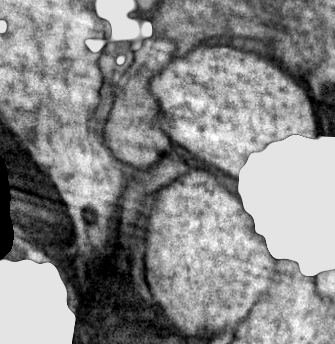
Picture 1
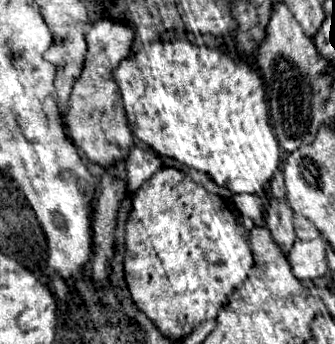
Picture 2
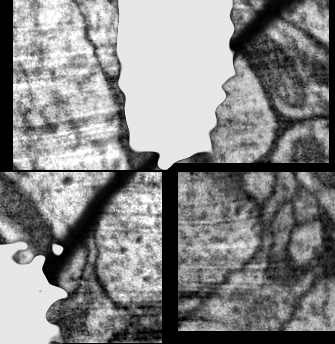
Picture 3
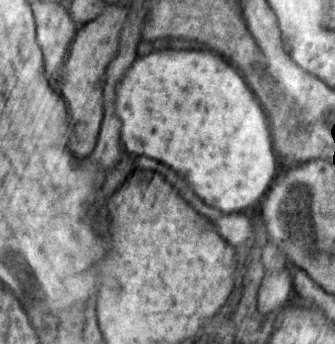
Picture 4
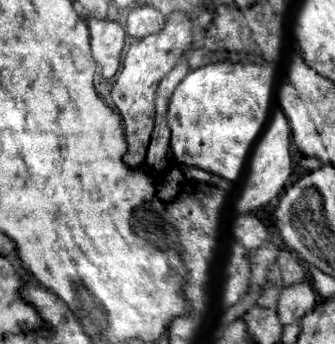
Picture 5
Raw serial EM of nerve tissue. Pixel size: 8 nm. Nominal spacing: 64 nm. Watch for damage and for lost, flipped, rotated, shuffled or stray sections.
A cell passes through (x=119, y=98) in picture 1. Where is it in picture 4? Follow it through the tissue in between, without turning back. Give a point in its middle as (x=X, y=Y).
(x=97, y=44)

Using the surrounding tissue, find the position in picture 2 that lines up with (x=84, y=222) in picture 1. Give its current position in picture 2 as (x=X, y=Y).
(x=54, y=227)

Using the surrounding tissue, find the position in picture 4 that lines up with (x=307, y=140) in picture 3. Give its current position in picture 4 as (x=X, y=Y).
(x=300, y=182)

